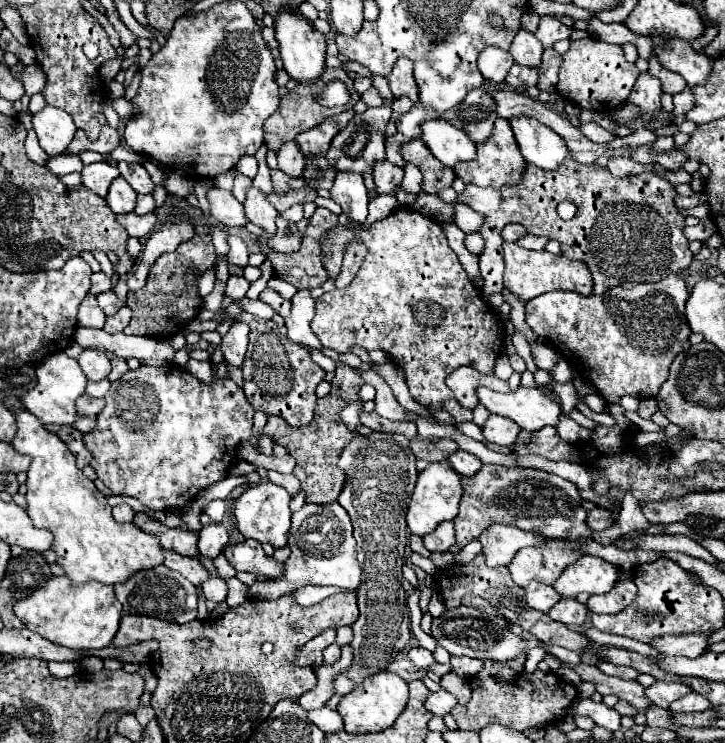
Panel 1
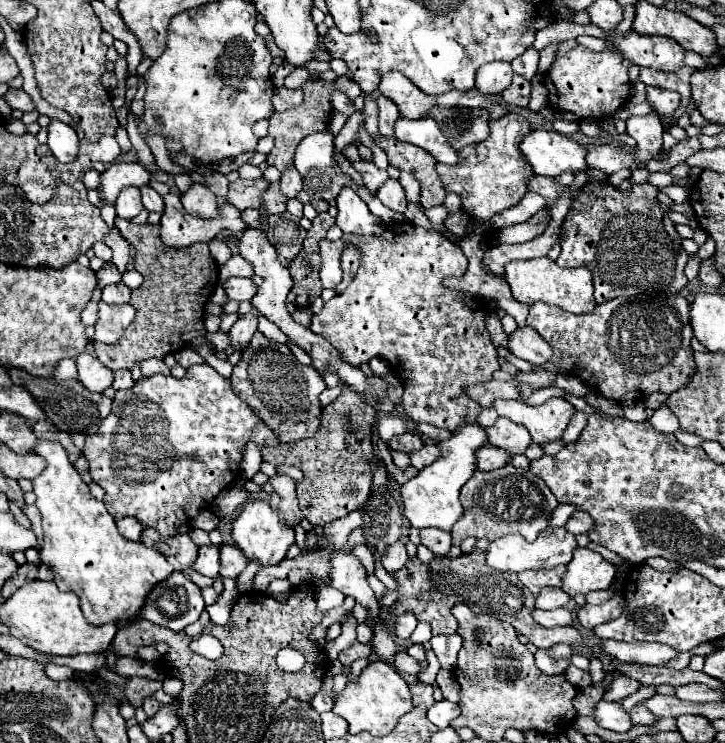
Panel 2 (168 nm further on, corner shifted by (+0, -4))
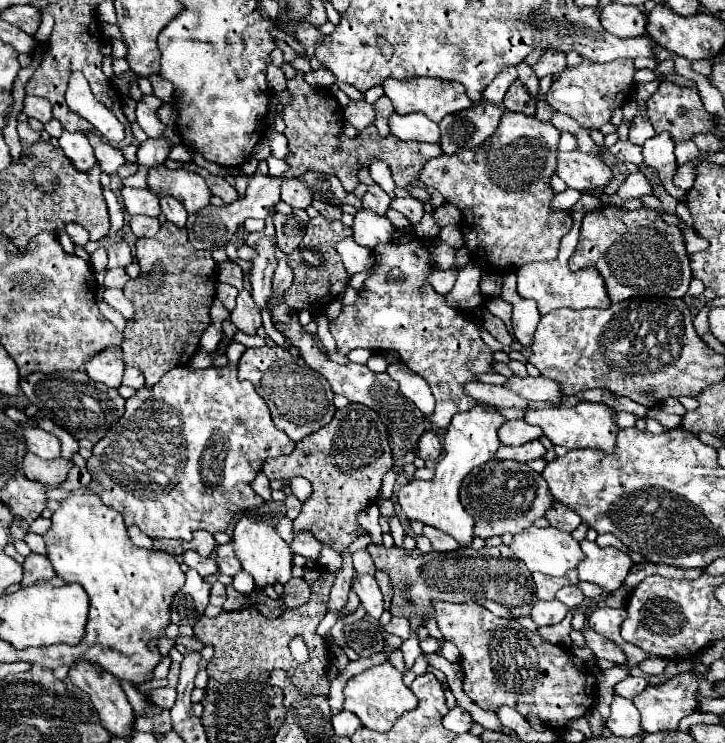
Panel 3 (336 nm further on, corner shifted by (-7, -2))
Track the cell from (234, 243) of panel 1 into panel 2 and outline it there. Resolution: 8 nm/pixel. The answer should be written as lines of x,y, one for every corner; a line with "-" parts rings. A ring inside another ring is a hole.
232,276
228,278
228,282
224,284
224,290
228,294
230,300
252,300
252,296
256,294
256,286
252,284
250,278
238,278
238,276

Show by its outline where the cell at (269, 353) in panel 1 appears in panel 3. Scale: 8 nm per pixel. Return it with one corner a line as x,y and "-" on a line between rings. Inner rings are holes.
263,346
245,350
239,360
239,380
249,380
255,392
265,400
271,410
271,418
279,430
283,430
293,442
327,426
335,414
333,392
329,382
319,372
313,372
301,358
295,358
281,346

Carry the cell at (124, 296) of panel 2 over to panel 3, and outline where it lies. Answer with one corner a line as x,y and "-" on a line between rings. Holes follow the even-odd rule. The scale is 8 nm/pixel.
115,268
115,270
107,270
107,276
105,276
105,282
103,286
105,288
125,288
125,284
129,282
129,274
125,272
125,268

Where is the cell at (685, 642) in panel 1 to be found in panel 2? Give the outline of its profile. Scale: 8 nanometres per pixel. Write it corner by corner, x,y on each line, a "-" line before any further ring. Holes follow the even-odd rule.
600,640
600,648
620,662
638,662
638,664
652,664
664,666
670,658
676,658
678,652
670,650
660,644
650,642
618,642
618,640

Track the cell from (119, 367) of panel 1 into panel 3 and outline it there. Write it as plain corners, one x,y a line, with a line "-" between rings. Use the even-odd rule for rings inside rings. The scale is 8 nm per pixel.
127,366
127,368
125,368
125,376
123,376
123,386
131,386
131,388
135,388
135,390
145,388
145,378
143,378
143,374
141,374
137,368

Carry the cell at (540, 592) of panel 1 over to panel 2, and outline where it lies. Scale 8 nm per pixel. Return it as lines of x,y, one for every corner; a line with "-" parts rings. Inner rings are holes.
544,588
536,598
536,608
542,608
542,610
554,610
566,604
570,604
570,596
562,588

